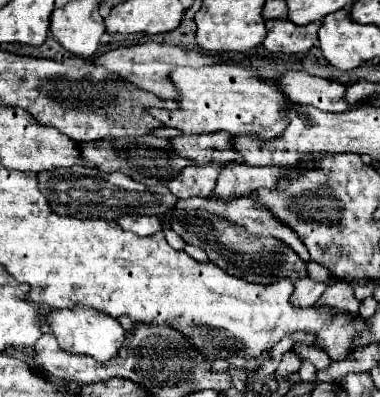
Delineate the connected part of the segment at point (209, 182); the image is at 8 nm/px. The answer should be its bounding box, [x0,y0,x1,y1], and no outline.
[167,164,221,198]

